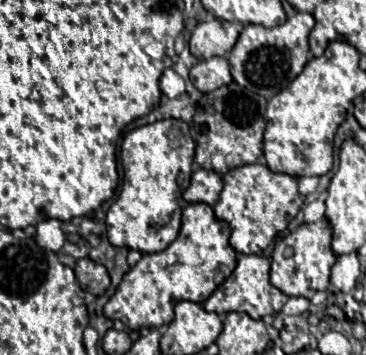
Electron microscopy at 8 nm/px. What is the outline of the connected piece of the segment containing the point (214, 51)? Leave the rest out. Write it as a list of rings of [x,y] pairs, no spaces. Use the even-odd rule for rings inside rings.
[[[202,21],[194,27],[190,37],[190,53],[198,59],[210,59],[216,55],[226,55],[236,43],[242,31],[238,21]]]

